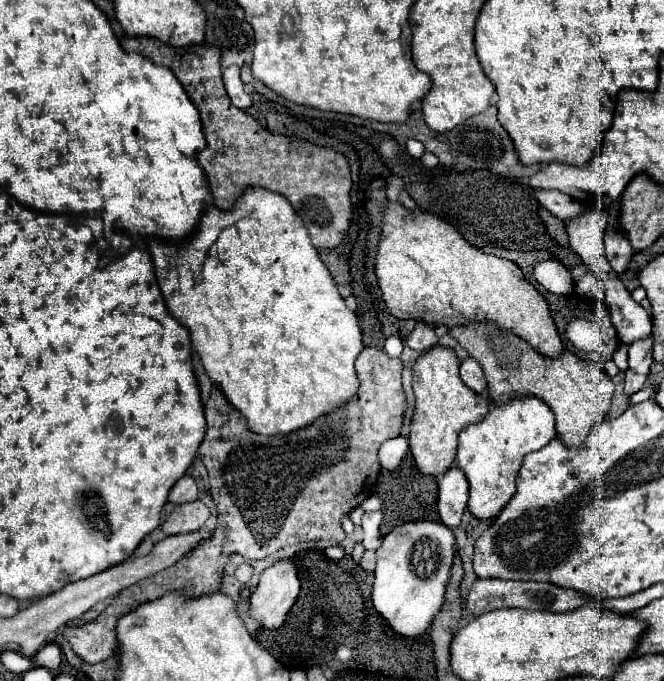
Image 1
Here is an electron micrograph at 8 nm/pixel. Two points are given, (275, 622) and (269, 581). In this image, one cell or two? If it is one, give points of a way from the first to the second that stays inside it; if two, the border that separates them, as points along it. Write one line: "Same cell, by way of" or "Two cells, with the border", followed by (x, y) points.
Same cell, by way of (268, 602)

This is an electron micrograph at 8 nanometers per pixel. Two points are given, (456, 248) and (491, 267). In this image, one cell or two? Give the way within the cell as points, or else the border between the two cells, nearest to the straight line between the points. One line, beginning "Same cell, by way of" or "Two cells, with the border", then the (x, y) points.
Same cell, by way of (472, 264)

